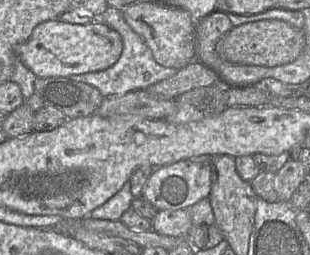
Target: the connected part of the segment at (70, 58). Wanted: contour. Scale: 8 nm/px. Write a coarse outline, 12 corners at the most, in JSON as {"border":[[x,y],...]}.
{"border":[[99,19],[37,25],[17,56],[38,78],[111,67],[121,35]]}

